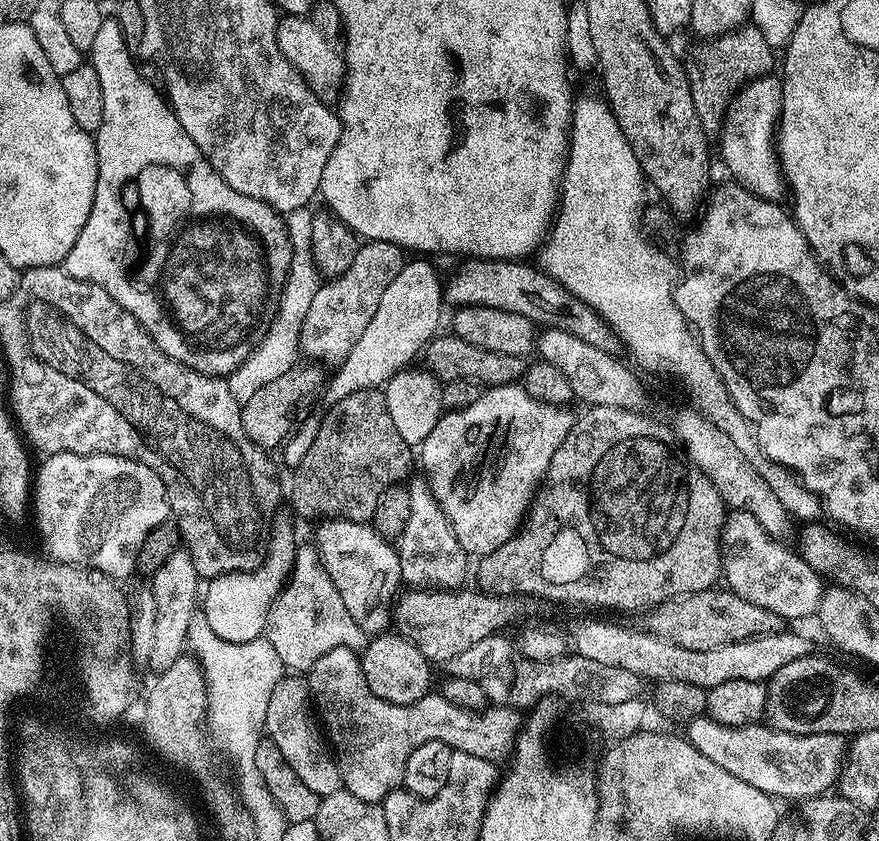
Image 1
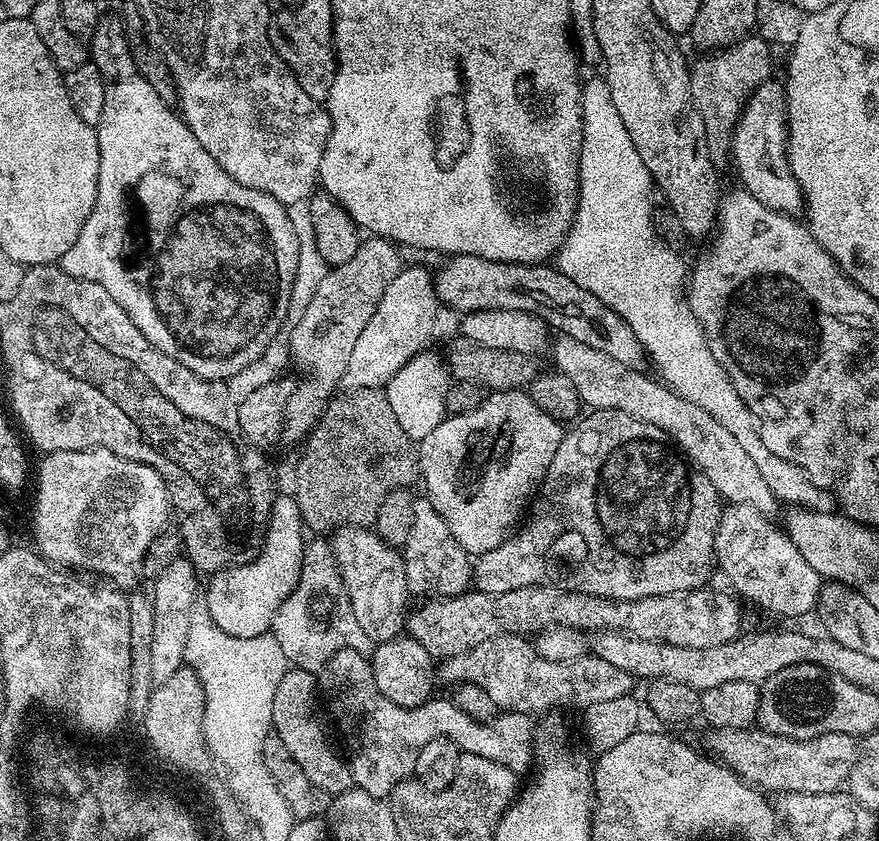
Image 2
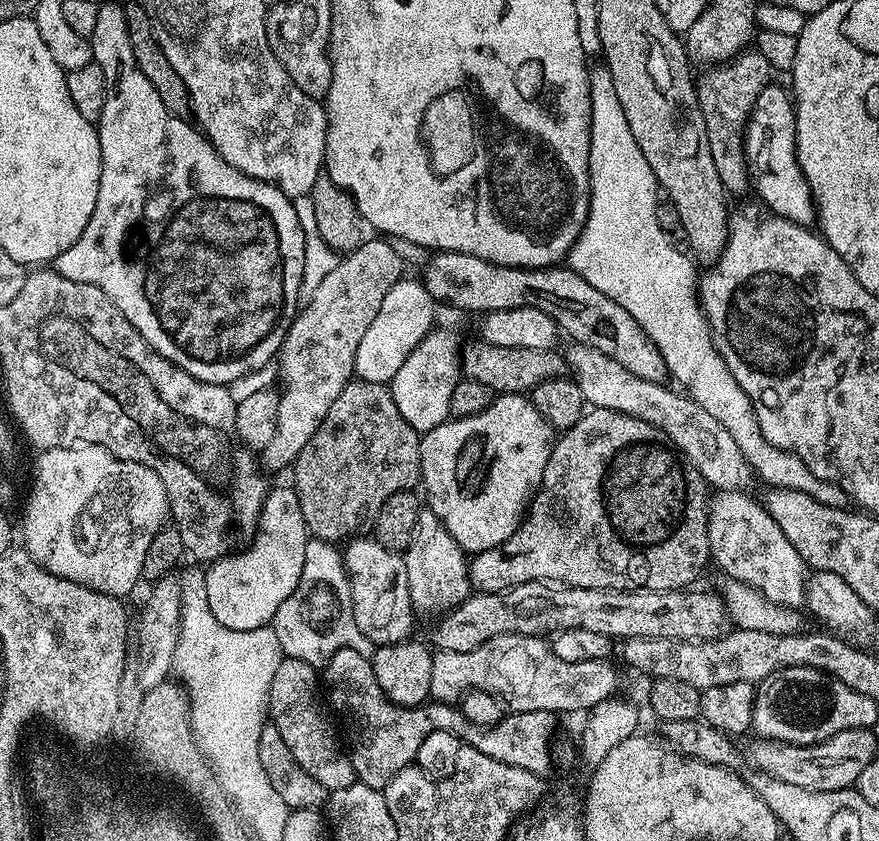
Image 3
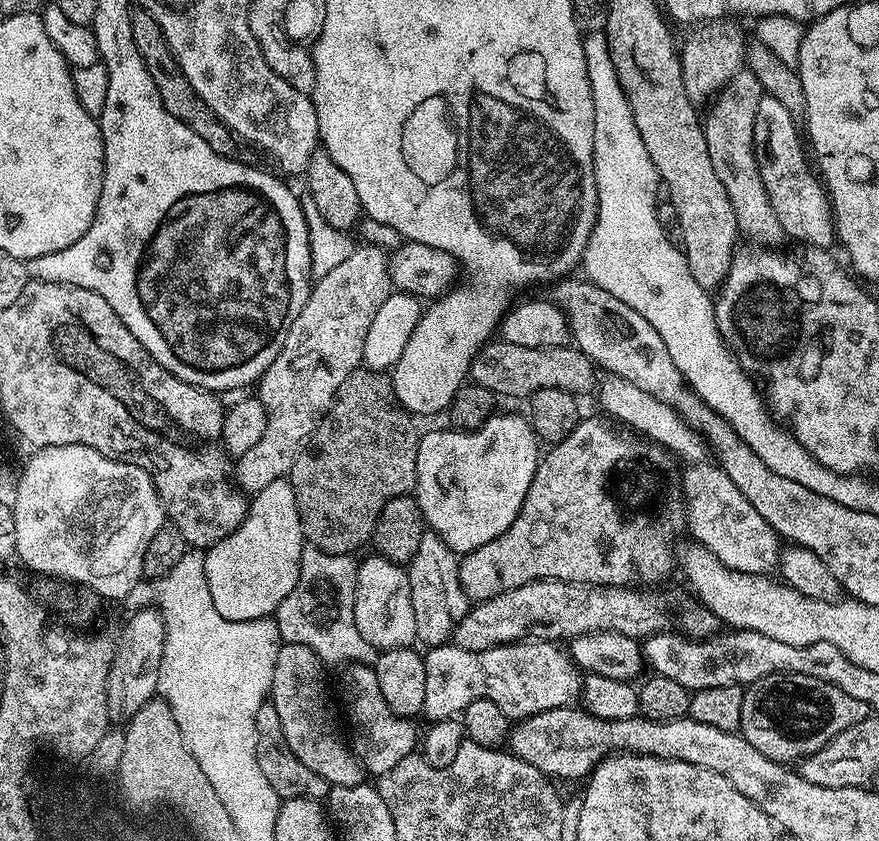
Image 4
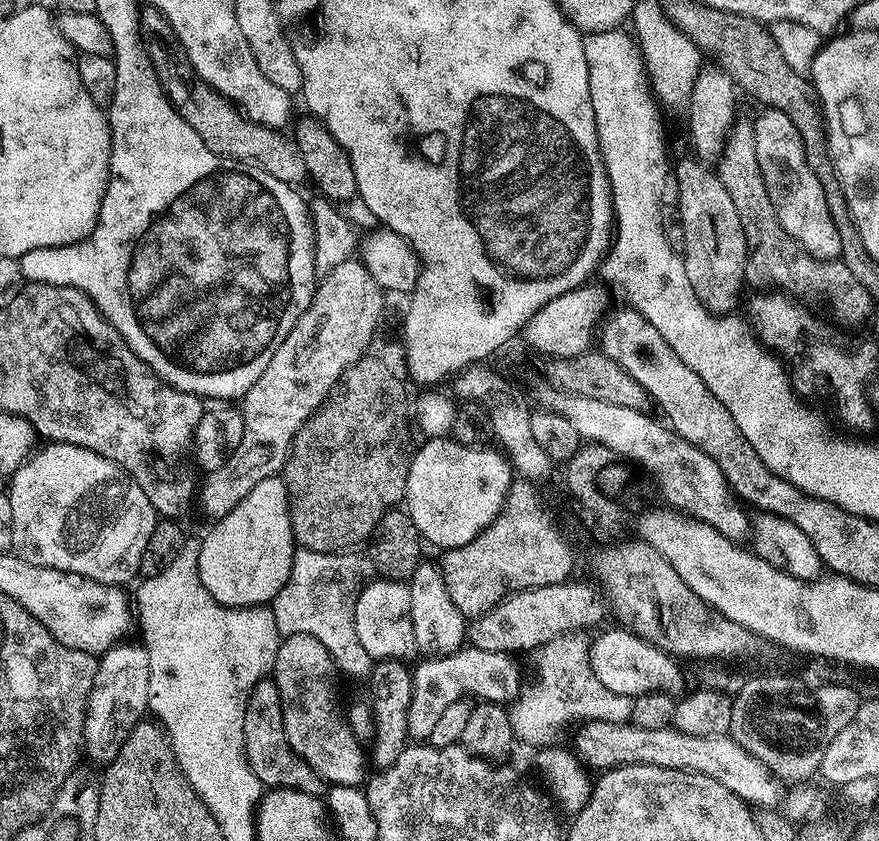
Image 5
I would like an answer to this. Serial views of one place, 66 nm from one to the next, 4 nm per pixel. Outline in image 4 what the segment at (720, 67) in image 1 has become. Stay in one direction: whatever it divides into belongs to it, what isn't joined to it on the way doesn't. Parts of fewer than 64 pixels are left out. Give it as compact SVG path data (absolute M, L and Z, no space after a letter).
M747 70L736 72L707 105L708 113L703 113L702 123L706 150L710 150L710 163L722 186L726 186L726 198L730 198L734 206L737 229L743 235L745 232L753 245L780 246L786 240L784 228L778 214L774 214L774 206L770 206L770 194L766 194L766 186L758 170L754 146L754 118L758 114L758 102L765 94L755 74Z

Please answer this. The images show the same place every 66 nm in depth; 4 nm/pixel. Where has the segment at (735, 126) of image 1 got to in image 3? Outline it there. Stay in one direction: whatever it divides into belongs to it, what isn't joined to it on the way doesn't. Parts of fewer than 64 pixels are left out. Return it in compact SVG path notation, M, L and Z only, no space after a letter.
M770 82L762 94L758 94L748 119L744 151L748 154L748 171L754 192L756 188L757 194L764 199L768 207L765 209L783 220L808 226L817 219L816 201L796 157L796 110L789 89L784 88Z

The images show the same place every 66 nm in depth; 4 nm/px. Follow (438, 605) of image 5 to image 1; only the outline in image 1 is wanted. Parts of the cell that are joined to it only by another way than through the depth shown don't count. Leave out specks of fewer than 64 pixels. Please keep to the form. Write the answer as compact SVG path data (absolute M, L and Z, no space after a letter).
M420 474L415 476L406 484L410 494L410 518L398 541L401 581L416 590L463 589L464 579L470 576L470 557L462 550L458 538L454 538L454 530L438 506L427 479Z

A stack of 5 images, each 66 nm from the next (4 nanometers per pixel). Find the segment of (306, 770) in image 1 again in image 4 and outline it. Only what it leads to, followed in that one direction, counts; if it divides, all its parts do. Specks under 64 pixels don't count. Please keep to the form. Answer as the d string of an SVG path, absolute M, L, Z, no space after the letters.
M281 643L278 662L274 662L274 678L270 702L278 710L278 722L282 722L284 744L296 764L306 766L313 777L325 780L325 785L341 788L354 786L365 779L366 773L356 761L349 741L336 733L332 725L332 712L328 709L328 692L324 689L325 665L301 644Z

